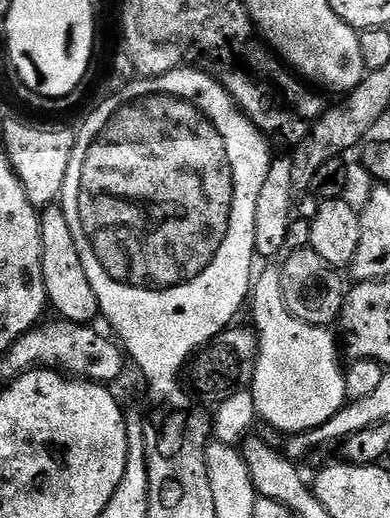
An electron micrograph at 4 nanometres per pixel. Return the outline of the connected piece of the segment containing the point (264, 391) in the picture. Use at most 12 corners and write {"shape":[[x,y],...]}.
{"shape":[[279,270],[256,277],[255,413],[284,435],[348,401],[326,326],[295,318]]}

